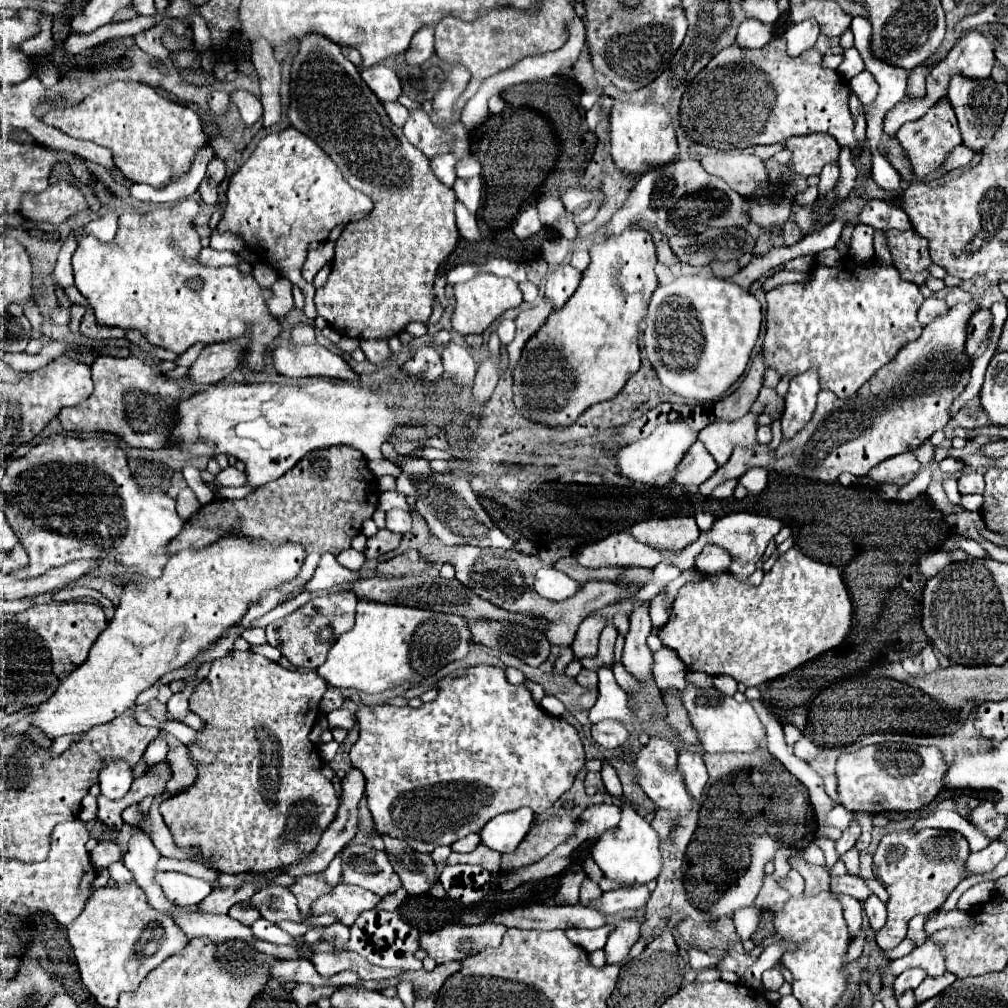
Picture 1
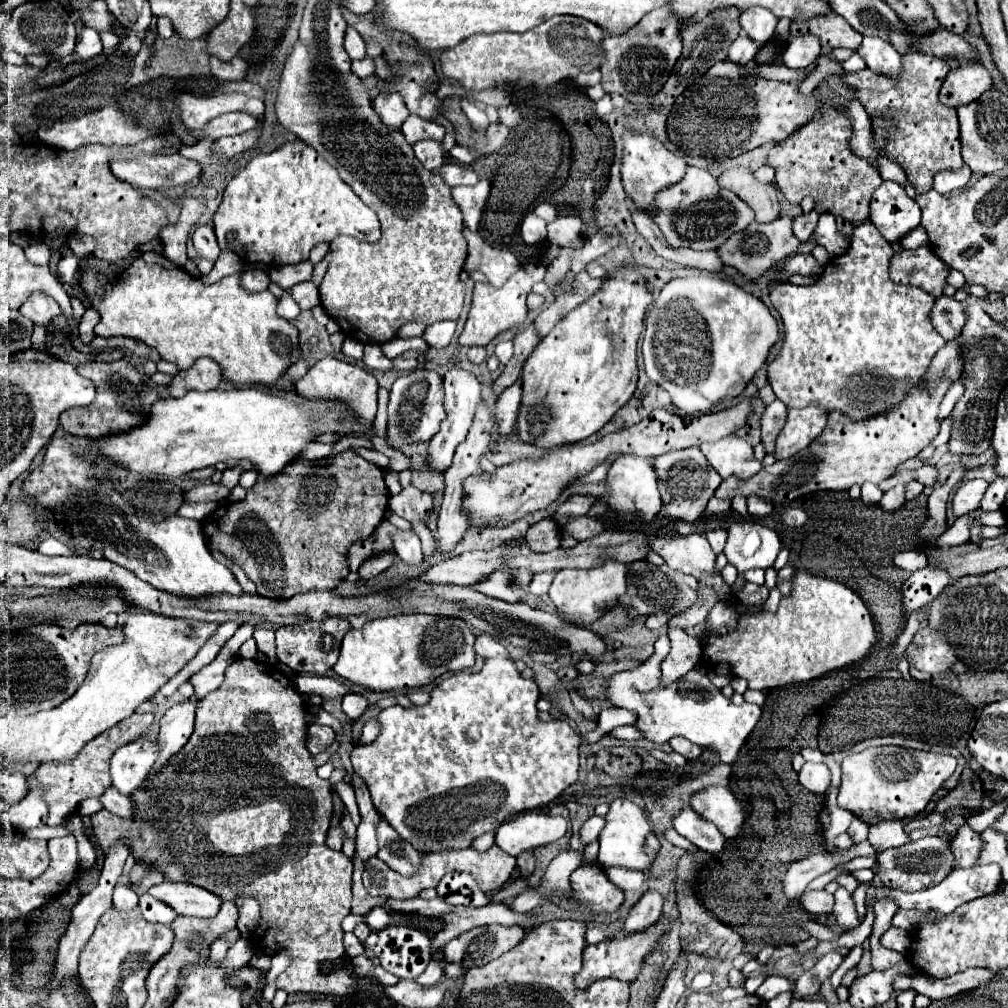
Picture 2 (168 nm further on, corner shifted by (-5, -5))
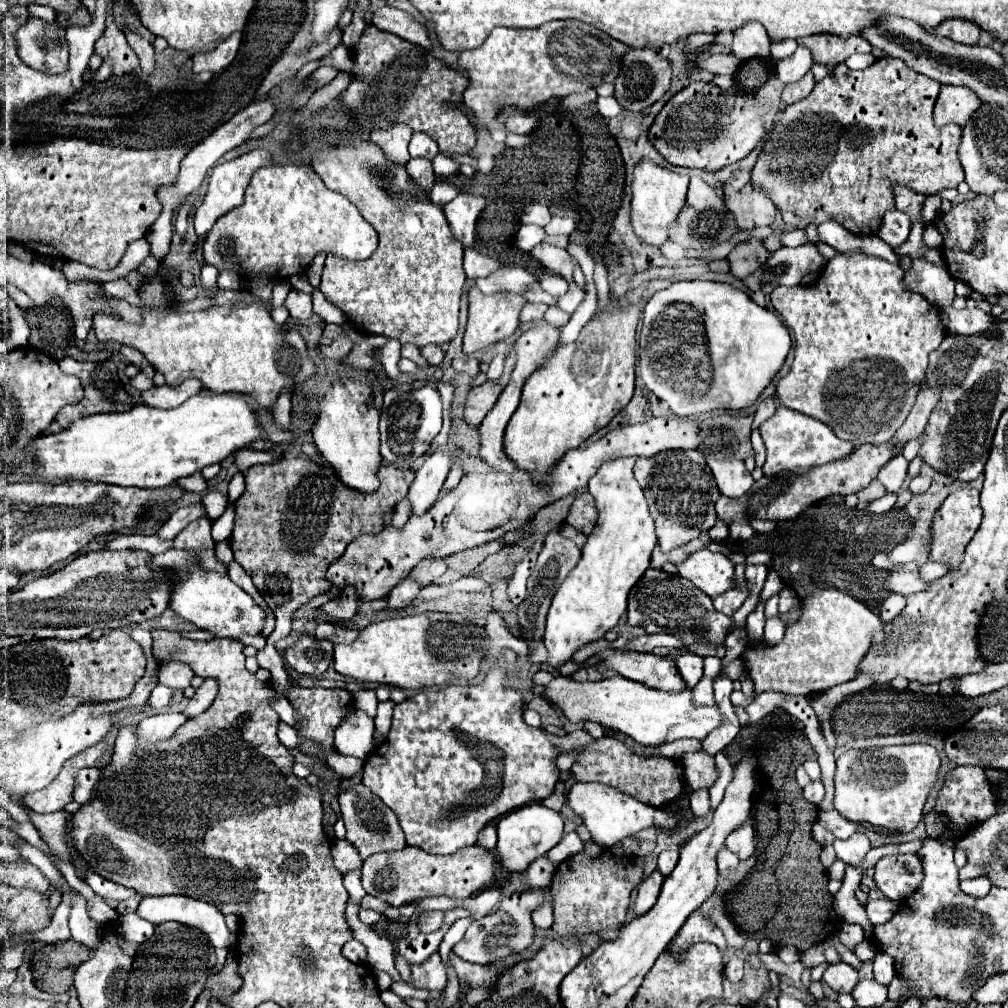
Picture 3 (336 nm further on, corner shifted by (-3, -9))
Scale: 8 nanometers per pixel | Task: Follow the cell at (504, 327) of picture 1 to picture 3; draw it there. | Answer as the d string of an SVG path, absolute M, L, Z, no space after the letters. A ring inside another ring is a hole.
M497 354L497 356L491 360L489 372L487 372L487 378L489 378L489 380L495 382L495 380L503 374L503 362L505 362L505 356L503 356L503 354Z

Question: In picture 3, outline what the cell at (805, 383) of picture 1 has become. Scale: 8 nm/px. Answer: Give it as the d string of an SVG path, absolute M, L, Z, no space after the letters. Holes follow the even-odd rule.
M779 406L777 412L761 424L761 436L767 446L767 460L763 464L765 476L773 476L781 470L791 470L791 472L803 474L813 466L827 464L831 460L839 460L839 458L851 454L851 450L853 450L851 442L839 440L835 436L835 432L829 426L825 426L823 422L809 418L801 412L793 412L783 406Z

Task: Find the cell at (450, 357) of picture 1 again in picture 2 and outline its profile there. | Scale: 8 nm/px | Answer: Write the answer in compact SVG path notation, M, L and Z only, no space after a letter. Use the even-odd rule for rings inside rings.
M453 366L447 370L445 374L445 408L447 408L447 418L443 420L441 424L441 430L431 438L429 442L429 454L427 454L427 470L431 472L445 472L453 460L453 454L455 454L455 448L467 438L467 432L471 428L471 422L473 422L473 414L475 414L475 408L479 404L479 392L481 392L481 384L479 380L459 368L459 366Z

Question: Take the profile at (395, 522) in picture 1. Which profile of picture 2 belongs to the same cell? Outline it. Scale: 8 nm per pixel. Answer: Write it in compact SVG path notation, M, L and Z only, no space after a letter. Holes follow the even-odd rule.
M399 530L399 536L395 536L395 552L409 566L419 566L423 562L421 540L411 530Z

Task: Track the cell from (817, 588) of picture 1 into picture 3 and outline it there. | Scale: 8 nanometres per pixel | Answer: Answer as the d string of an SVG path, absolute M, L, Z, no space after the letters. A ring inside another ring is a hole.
M827 588L827 590L817 590L811 596L803 598L801 602L801 616L795 620L795 624L785 628L785 638L769 646L765 642L749 642L741 654L741 660L745 664L747 676L753 680L753 694L761 692L785 692L785 694L813 694L813 692L823 692L831 686L843 684L853 680L859 674L859 664L865 658L865 652L873 646L875 632L883 628L881 618L871 612L863 602L855 600L851 594Z

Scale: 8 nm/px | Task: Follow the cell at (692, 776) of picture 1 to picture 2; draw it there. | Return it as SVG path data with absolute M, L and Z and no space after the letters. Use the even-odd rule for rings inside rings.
M709 788L691 798L693 810L713 822L725 838L735 838L741 832L745 810L729 788Z

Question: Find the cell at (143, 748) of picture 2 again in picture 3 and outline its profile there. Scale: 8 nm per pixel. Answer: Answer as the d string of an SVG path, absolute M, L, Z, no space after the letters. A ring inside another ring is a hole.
M165 712L165 714L155 714L137 724L137 748L145 750L147 746L155 746L159 742L169 740L173 732L181 724L185 724L187 718L183 718L179 712Z

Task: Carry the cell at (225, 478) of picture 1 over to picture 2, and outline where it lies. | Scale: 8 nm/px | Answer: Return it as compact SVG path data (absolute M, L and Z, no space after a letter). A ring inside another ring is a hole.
M199 484L185 494L185 502L217 502L229 496L229 490L221 484Z

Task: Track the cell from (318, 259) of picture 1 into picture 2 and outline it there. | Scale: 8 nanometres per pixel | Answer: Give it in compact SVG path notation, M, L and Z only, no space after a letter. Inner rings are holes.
M305 260L305 262L295 264L295 266L273 268L271 270L271 282L279 284L283 290L289 290L295 284L301 284L301 282L311 280L311 274L313 274L313 264L309 260Z

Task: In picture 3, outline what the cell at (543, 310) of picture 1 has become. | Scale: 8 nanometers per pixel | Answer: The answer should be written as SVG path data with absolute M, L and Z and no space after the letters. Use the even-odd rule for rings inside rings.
M511 350L507 360L505 360L505 370L501 374L501 378L497 380L497 386L495 388L489 388L493 382L487 382L483 384L481 388L475 386L471 392L469 392L469 398L467 398L467 408L465 408L465 420L467 424L471 426L479 426L481 420L487 416L487 412L495 406L499 394L505 390L509 378L511 378L511 372L515 368L515 362L517 362L517 352Z

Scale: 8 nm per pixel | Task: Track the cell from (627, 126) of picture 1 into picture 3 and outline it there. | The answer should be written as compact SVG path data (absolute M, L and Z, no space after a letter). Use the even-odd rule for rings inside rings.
M649 158L641 160L633 170L631 182L631 224L635 228L635 234L651 246L661 246L669 236L669 226L675 224L677 214L685 204L687 184L687 174L677 174L665 166L651 162Z

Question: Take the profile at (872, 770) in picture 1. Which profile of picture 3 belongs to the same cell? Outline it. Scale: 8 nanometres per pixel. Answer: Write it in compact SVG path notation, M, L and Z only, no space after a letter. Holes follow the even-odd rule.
M929 744L847 750L837 758L835 808L851 822L867 822L889 832L909 832L923 818L923 806L937 782L939 766L941 758Z

